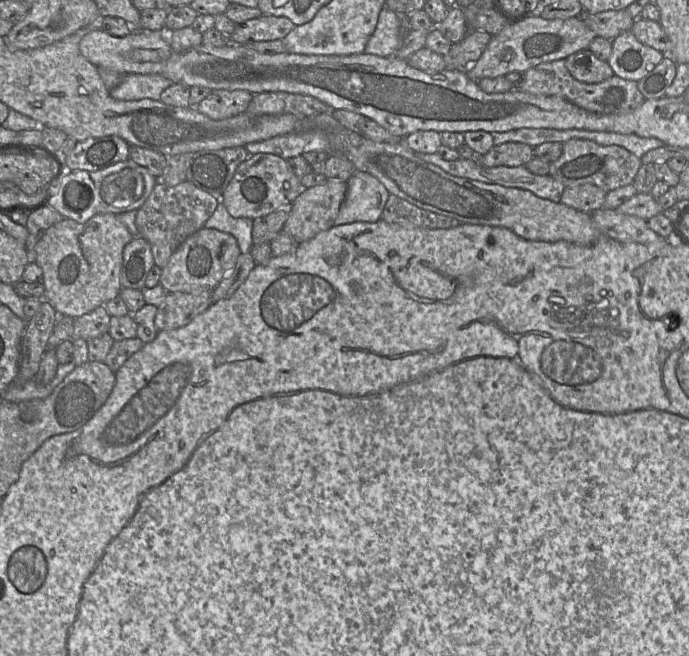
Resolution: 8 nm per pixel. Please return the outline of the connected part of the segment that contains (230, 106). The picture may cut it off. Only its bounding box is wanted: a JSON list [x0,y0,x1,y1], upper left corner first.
[195,90,253,120]

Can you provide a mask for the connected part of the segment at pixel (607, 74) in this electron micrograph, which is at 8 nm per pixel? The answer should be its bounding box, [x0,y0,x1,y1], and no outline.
[564,50,614,83]

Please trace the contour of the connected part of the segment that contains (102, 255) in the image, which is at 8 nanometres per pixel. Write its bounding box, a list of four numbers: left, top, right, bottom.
[31,214,134,318]

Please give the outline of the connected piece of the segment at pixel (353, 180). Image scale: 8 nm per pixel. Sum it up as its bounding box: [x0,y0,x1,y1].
[335,171,390,225]

